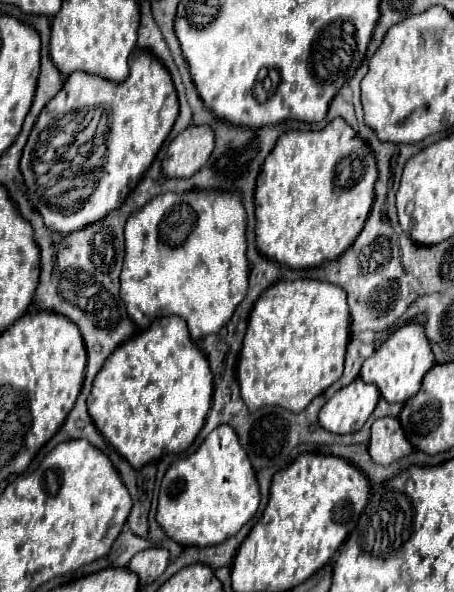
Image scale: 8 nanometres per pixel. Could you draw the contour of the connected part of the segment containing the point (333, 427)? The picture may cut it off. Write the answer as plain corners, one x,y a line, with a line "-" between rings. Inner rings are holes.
358,377
320,409
320,425
330,433
354,433
372,415
378,399
378,387

